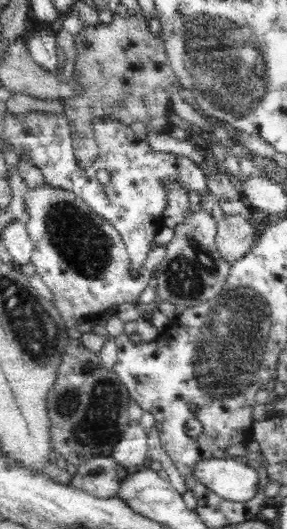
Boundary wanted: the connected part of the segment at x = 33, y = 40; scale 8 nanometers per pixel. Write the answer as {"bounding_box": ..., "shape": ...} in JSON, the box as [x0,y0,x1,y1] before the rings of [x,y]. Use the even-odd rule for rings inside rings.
{"bounding_box":[27,27,58,72],"shape":[[[42,27],[36,31],[27,32],[27,48],[34,61],[45,70],[54,72],[58,61],[56,60],[57,36],[50,27]]]}

